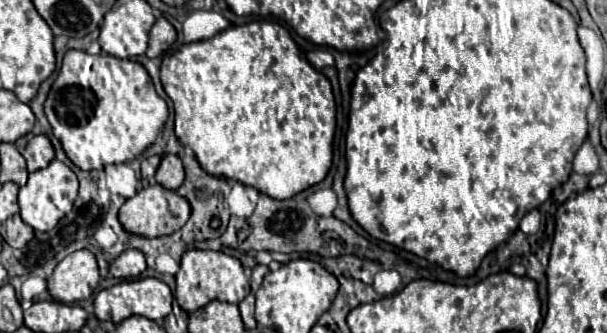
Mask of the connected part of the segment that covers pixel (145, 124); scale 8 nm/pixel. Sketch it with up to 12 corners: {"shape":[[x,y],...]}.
{"shape":[[64,54],[44,102],[80,170],[132,162],[168,106],[142,64]]}

